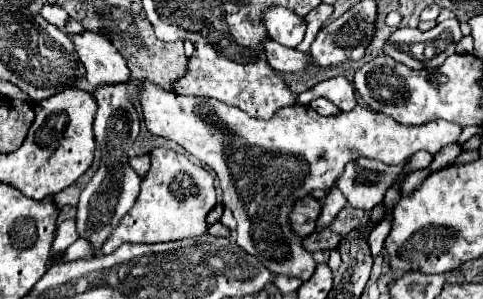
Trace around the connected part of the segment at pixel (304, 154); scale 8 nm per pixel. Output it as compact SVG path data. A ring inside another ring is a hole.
M141 80L141 84L137 84L137 92L139 92L139 104L145 128L153 136L163 136L167 140L177 142L189 154L213 166L223 190L223 206L229 208L237 220L237 246L243 248L247 254L255 256L257 260L261 260L265 268L269 268L273 274L299 278L301 282L307 282L313 276L317 262L313 254L303 248L303 238L299 238L291 228L289 214L295 202L309 196L311 190L315 188L333 188L337 180L343 176L343 170L349 162L357 162L359 158L369 158L385 164L401 164L419 150L435 154L441 148L457 142L461 134L461 128L445 120L429 122L423 126L405 126L395 122L387 114L373 112L361 106L355 106L351 112L341 112L335 118L325 118L317 116L313 108L297 104L291 108L281 108L277 116L273 116L271 120L257 120L247 112L227 106L213 98L177 96L171 90L159 88L151 80Z

